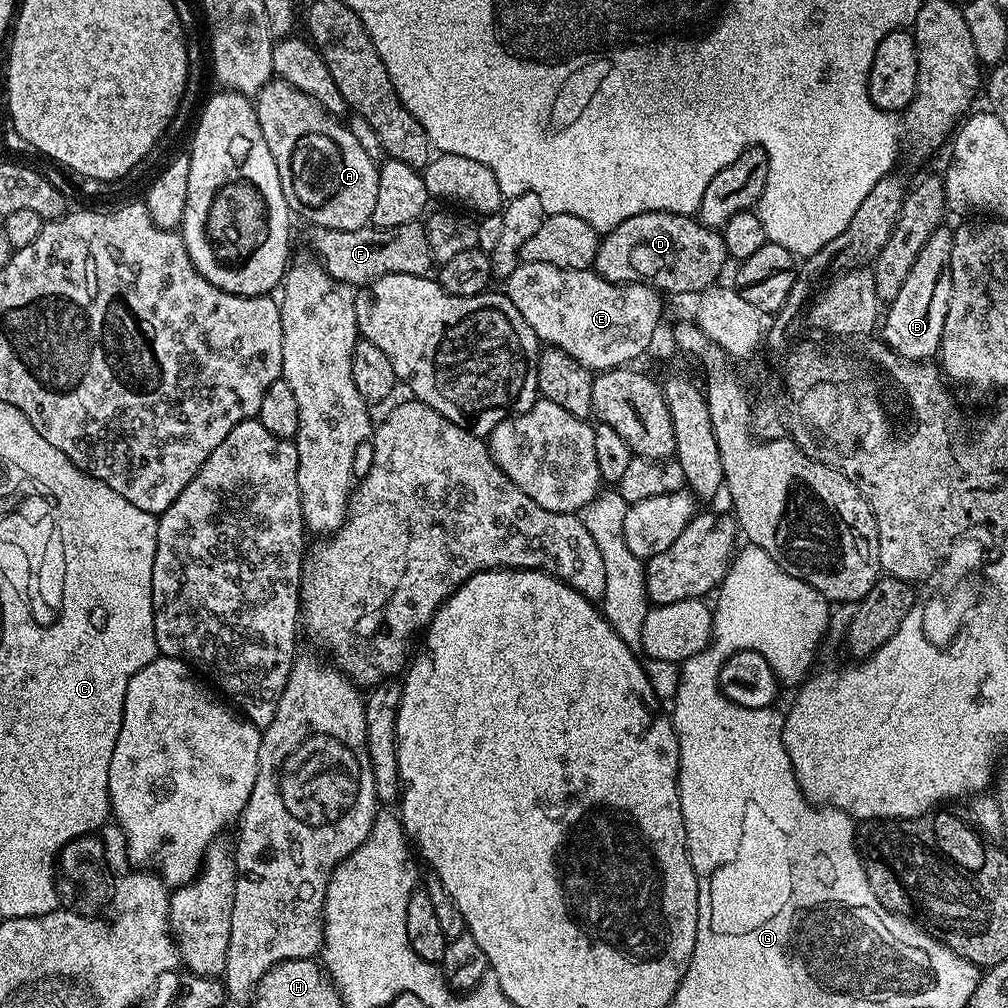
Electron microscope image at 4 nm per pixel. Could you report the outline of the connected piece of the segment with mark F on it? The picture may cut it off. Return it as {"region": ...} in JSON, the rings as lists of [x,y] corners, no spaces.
{"region":[[[420,222],[393,228],[367,226],[358,230],[317,227],[313,232],[312,248],[317,252],[315,255],[319,263],[324,265],[325,270],[332,277],[336,280],[343,280],[345,284],[363,286],[386,274],[427,276],[434,268],[434,259],[427,242],[425,225]]]}

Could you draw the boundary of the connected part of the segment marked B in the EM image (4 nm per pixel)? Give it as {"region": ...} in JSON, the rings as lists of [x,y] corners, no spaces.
{"region":[[[941,226],[930,234],[926,246],[918,254],[902,290],[891,297],[882,316],[882,339],[892,351],[904,360],[928,362],[940,351],[942,330],[946,326],[946,310],[950,306],[952,293],[952,232]]]}

